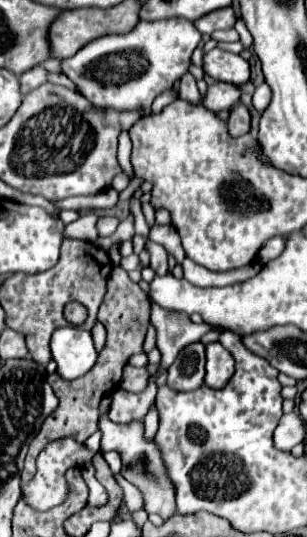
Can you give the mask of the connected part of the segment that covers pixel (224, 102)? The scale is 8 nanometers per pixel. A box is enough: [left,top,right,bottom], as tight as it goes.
[202,83,240,113]

